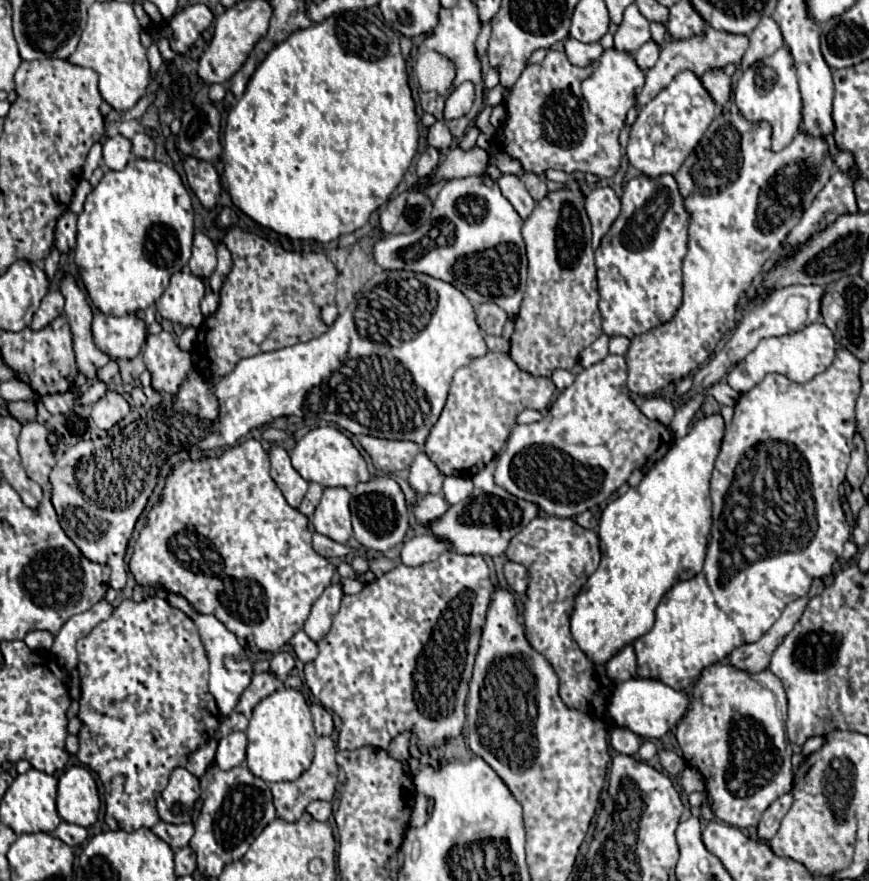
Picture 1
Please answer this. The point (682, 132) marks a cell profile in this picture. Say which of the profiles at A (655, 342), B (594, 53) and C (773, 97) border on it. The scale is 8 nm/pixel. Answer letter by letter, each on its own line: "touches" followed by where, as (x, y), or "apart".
A: touches (705, 130)
B: apart
C: apart

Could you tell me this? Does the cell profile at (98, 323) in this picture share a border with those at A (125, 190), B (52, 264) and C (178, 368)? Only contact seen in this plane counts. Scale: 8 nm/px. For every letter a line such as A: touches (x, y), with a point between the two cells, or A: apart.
A: touches (114, 315)
B: apart
C: touches (145, 341)

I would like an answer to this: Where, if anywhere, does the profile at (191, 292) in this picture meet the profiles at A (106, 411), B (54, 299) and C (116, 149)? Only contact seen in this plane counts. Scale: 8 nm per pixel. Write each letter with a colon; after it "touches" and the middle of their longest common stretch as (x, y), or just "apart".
A: apart
B: apart
C: apart

